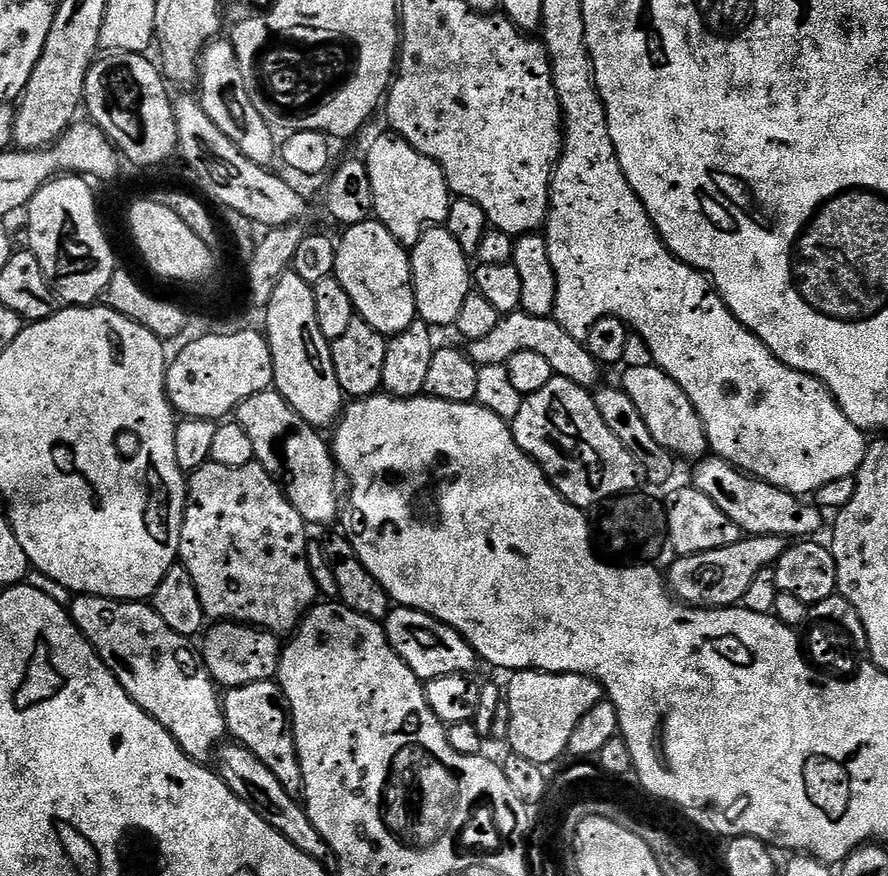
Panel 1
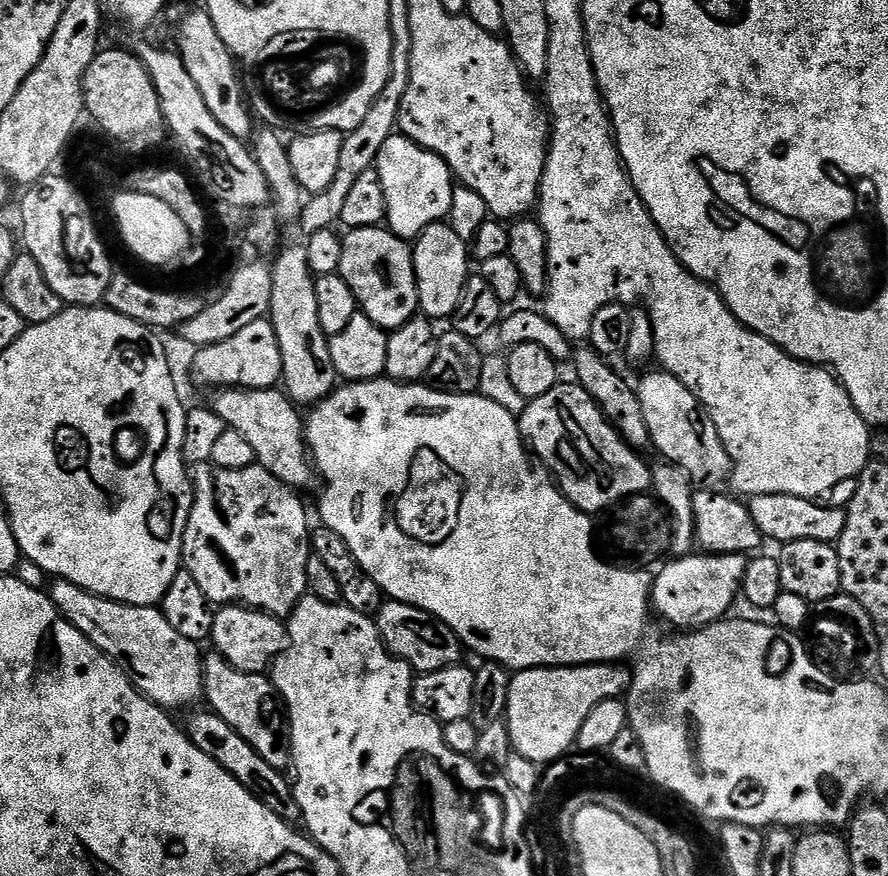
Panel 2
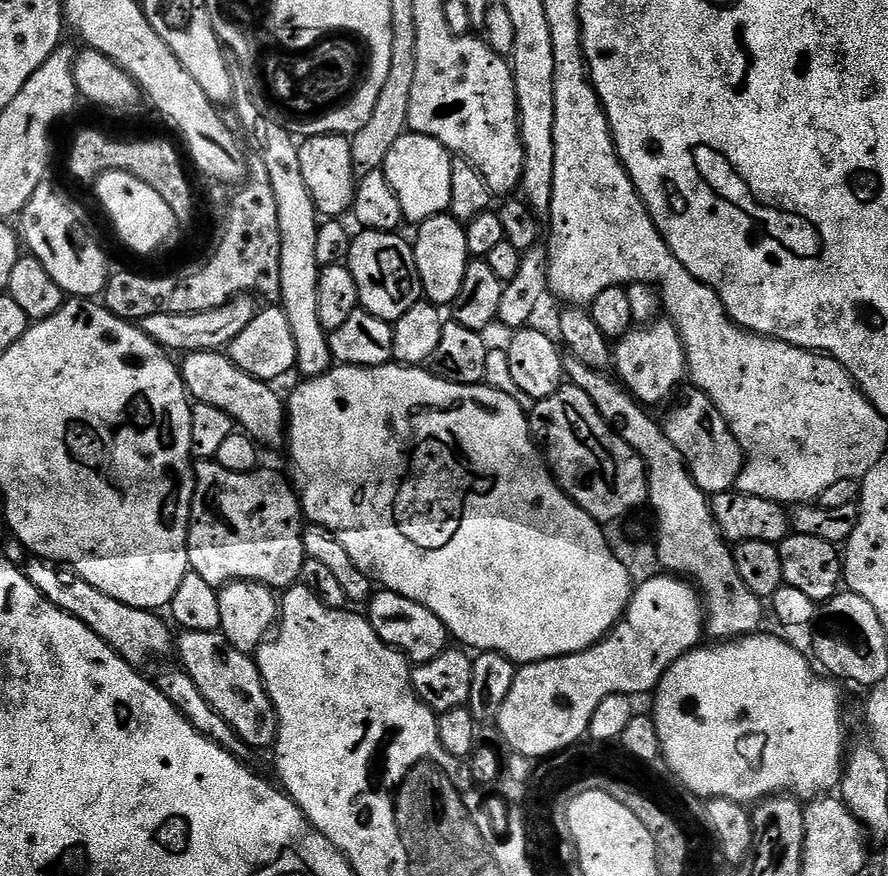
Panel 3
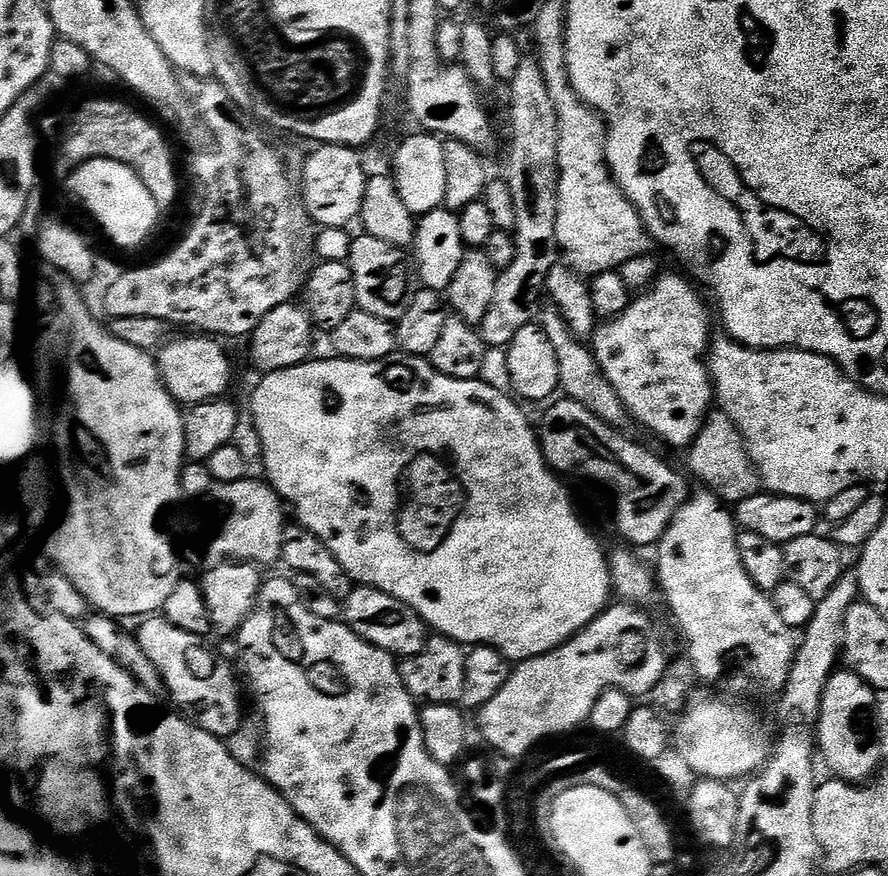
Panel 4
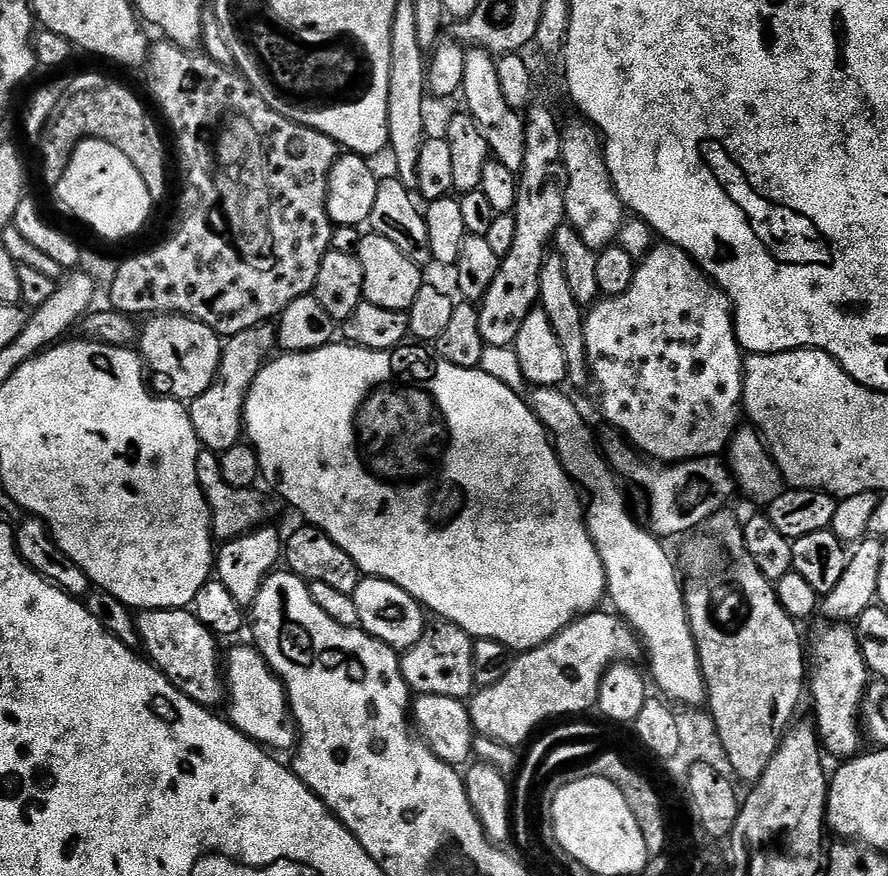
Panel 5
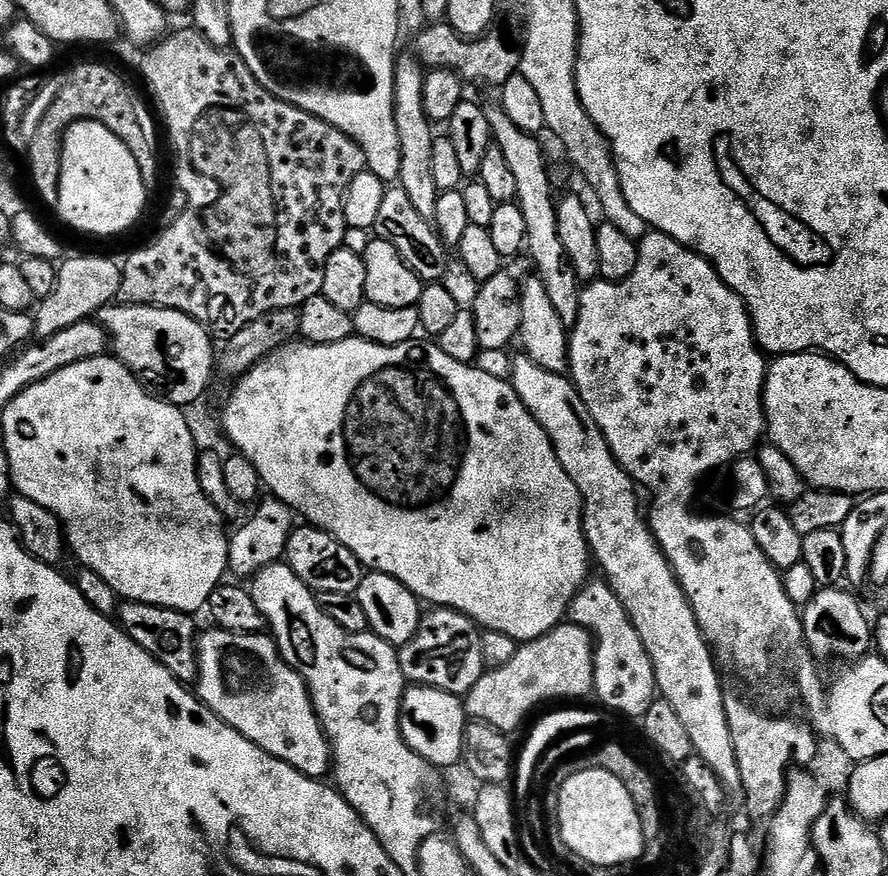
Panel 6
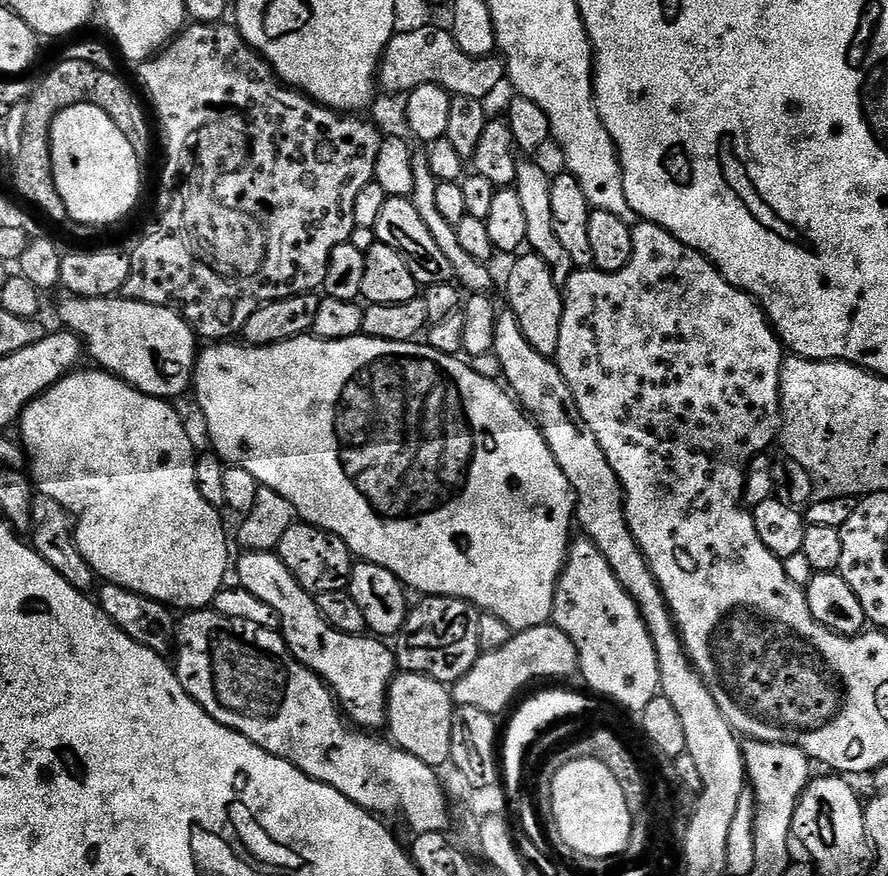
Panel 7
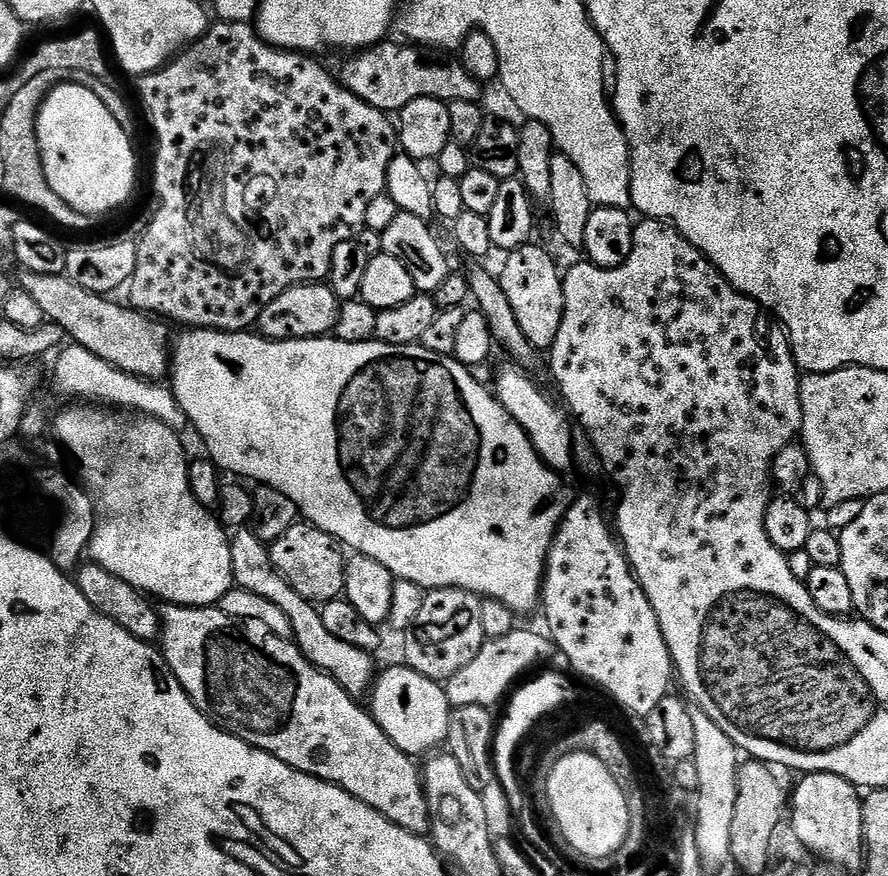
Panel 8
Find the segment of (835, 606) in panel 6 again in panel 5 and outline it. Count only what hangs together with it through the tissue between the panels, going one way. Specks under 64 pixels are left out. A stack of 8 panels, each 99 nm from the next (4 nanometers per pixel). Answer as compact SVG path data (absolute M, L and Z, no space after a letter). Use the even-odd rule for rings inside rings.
M832 622L816 636L816 645L811 645L810 656L816 661L810 664L810 700L816 706L814 727L819 735L820 743L839 758L851 758L861 751L860 732L862 736L862 709L864 696L868 693L870 673L868 663L862 654L862 646L856 637L855 627L848 622Z

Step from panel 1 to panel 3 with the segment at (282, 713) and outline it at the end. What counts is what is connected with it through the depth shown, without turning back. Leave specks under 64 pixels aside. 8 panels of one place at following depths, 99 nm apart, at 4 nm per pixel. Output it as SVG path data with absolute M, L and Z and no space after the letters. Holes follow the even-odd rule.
M181 631L174 640L175 655L180 655L179 667L194 678L194 686L210 702L210 706L242 738L249 749L271 749L276 743L276 733L280 731L280 719L276 717L276 707L264 688L264 679L255 659L249 653L234 650L223 632Z

